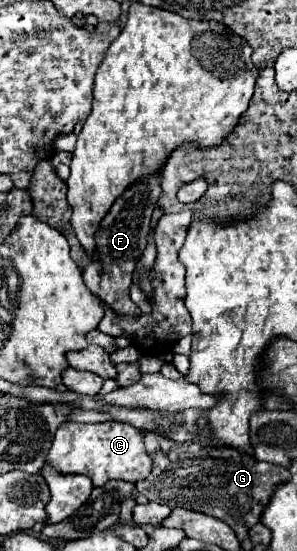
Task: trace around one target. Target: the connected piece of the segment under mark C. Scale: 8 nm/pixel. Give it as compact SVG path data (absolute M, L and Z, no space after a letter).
M66 421L58 427L52 447L46 455L60 473L84 473L92 479L96 487L102 487L110 479L140 481L150 473L152 459L144 447L144 435L140 429L120 421L106 423L74 423Z

